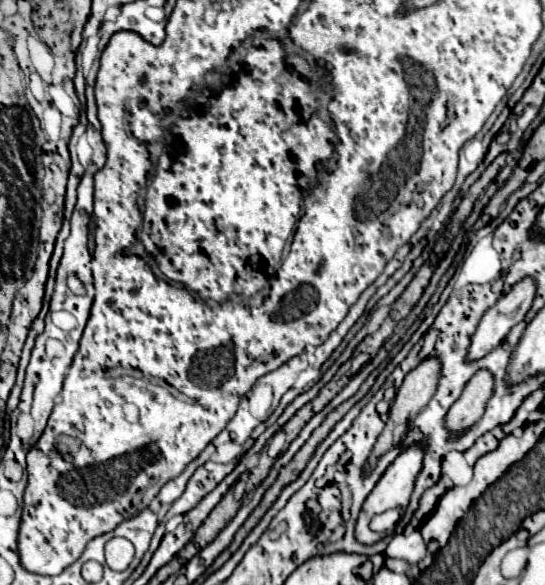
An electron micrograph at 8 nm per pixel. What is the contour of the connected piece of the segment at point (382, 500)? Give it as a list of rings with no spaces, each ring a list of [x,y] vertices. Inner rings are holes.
[[[414,443],[410,445],[408,449],[404,449],[396,459],[394,463],[384,471],[384,475],[380,477],[380,481],[376,483],[376,487],[372,489],[372,493],[366,497],[364,505],[362,505],[362,511],[358,515],[358,521],[356,521],[356,537],[358,541],[366,543],[366,545],[372,545],[376,541],[380,541],[384,535],[382,533],[376,533],[372,531],[368,525],[370,525],[370,519],[374,513],[382,513],[386,509],[392,509],[392,507],[402,507],[406,509],[408,501],[410,501],[410,495],[412,495],[412,489],[414,489],[414,481],[416,481],[416,475],[420,473],[422,469],[422,459],[424,459],[424,445],[422,443]]]

